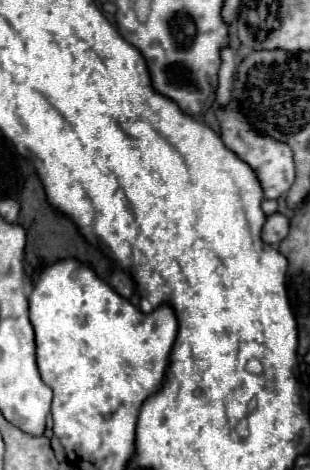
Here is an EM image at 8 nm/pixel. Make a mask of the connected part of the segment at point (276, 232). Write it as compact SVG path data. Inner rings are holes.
M280 212L270 214L262 228L262 240L268 244L280 244L288 236L288 230L290 230L290 220L284 214Z

